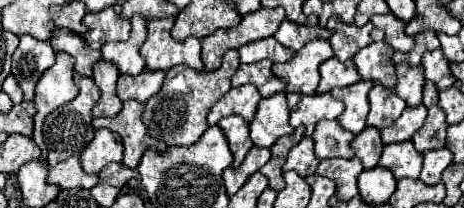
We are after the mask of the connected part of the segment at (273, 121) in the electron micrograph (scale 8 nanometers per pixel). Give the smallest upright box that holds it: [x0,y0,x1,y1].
[250,92,294,148]

